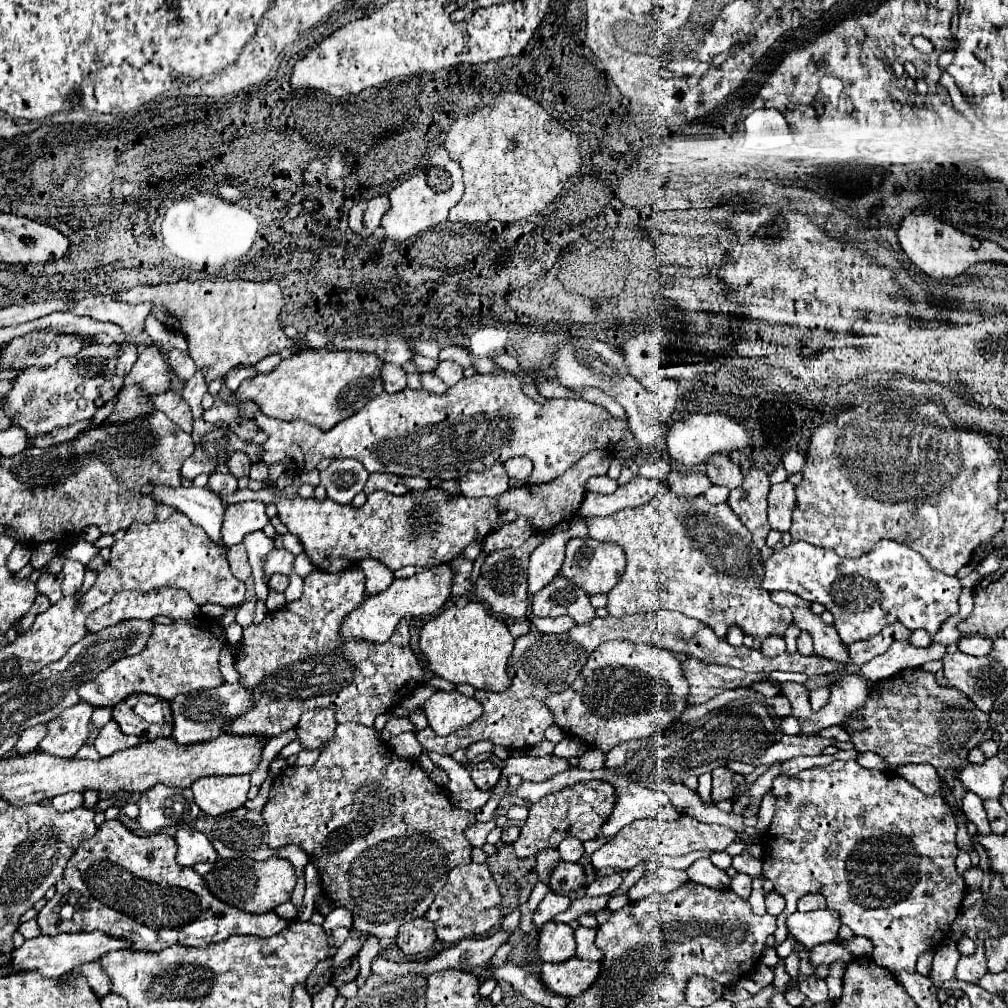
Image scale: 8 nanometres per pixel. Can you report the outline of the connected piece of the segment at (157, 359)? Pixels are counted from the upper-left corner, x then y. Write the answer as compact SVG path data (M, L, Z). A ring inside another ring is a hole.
M143 346L133 370L127 374L123 386L139 386L147 394L161 394L171 386L169 366L157 346Z

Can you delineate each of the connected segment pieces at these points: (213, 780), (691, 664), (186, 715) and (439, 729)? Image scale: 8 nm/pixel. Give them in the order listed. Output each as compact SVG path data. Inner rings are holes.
M249 774L237 776L207 776L199 778L191 790L195 804L209 816L217 816L229 810L245 806L249 792Z
M687 658L681 662L685 674L689 676L691 692L689 704L703 704L717 694L737 688L737 686L753 686L765 678L765 674L747 674L741 670L725 668L725 666L707 666L695 658Z
M221 684L219 688L211 690L197 690L191 692L187 698L177 696L171 702L173 710L173 738L179 744L199 744L199 742L209 742L215 740L223 734L223 726L237 720L245 712L249 712L255 704L253 694L241 686L241 684Z
M437 690L425 704L425 716L437 736L449 736L451 732L469 726L483 714L483 706L475 698L467 698L461 692Z

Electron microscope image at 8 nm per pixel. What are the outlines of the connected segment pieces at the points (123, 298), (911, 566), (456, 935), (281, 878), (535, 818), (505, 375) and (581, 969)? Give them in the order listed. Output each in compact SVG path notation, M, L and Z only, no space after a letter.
M175 282L159 286L135 286L115 294L117 302L139 304L151 302L151 316L155 316L165 328L181 332L189 344L187 354L193 358L197 370L205 370L205 384L221 380L229 370L237 366L253 366L269 354L283 350L299 352L293 340L289 340L279 326L279 314L283 310L281 288L273 282Z
M881 540L865 556L851 558L851 560L839 558L833 550L823 550L823 548L811 546L807 542L791 542L789 546L775 550L765 560L763 570L765 570L765 576L761 580L763 590L771 590L771 592L787 590L787 592L793 592L793 594L809 600L809 602L823 604L833 614L835 628L841 636L841 642L845 642L845 644L871 638L893 622L901 622L909 630L923 628L931 636L935 636L935 632L939 632L941 624L959 612L959 596L963 590L961 580L957 576L937 576L937 572L933 572L925 564L921 554L917 554L911 548L907 548L905 544L899 544L893 540Z
M475 862L453 868L447 876L447 884L435 896L425 916L437 924L437 936L443 942L459 942L491 930L501 918L501 896L495 880L489 874L489 868Z
M271 856L263 862L255 862L255 860L217 860L213 870L205 876L205 882L209 884L209 890L223 902L251 912L251 914L263 914L263 912L271 912L273 908L277 908L283 902L291 900L291 892L297 884L295 878L295 870L291 866L289 860Z
M601 780L579 782L561 792L549 794L529 808L529 818L523 822L521 834L513 844L513 850L517 858L529 858L537 856L545 848L557 848L559 842L565 838L579 838L581 842L587 842L595 838L599 828L609 818L613 806L615 806L615 788L609 782Z
M499 370L493 374L475 374L471 378L463 378L459 384L447 388L445 394L411 388L403 388L395 394L383 392L379 396L373 396L373 400L369 400L359 412L325 432L305 422L283 422L257 412L257 426L269 434L269 440L263 444L263 462L273 464L283 462L285 458L293 458L301 472L311 472L323 458L357 458L365 464L367 472L421 476L427 480L457 480L467 472L485 472L495 464L525 456L533 462L531 484L543 484L561 476L567 468L573 466L573 462L577 462L577 458L585 456L591 450L603 450L613 456L617 444L629 434L627 418L619 420L607 410L597 410L597 406L583 400L537 402L523 392L523 386L523 376L517 376L509 370Z
M569 958L565 962L541 964L541 984L561 996L575 996L575 992L583 992L597 978L599 962L587 962L579 958Z

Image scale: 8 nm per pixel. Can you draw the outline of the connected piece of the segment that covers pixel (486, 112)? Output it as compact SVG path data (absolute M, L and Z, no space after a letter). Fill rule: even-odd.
M501 92L493 104L475 110L463 118L459 118L447 138L445 138L445 150L453 160L461 164L463 170L463 184L465 194L459 200L455 208L449 212L451 222L515 222L531 216L535 210L541 210L541 190L557 192L561 184L565 184L569 178L577 174L577 168L581 168L581 154L577 136L571 136L567 128L563 128L557 120L551 118L551 114L535 100L527 98L521 92Z

